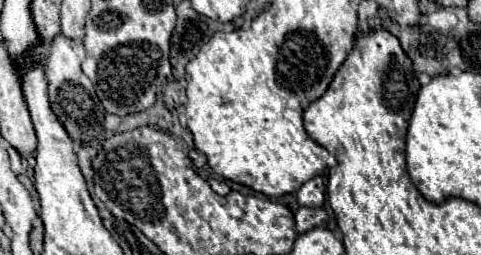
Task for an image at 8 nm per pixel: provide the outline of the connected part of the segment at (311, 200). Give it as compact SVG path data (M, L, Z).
M315 176L309 182L305 182L301 186L301 190L297 192L297 200L301 206L307 206L307 208L321 206L325 200L325 184L323 184L321 176Z

